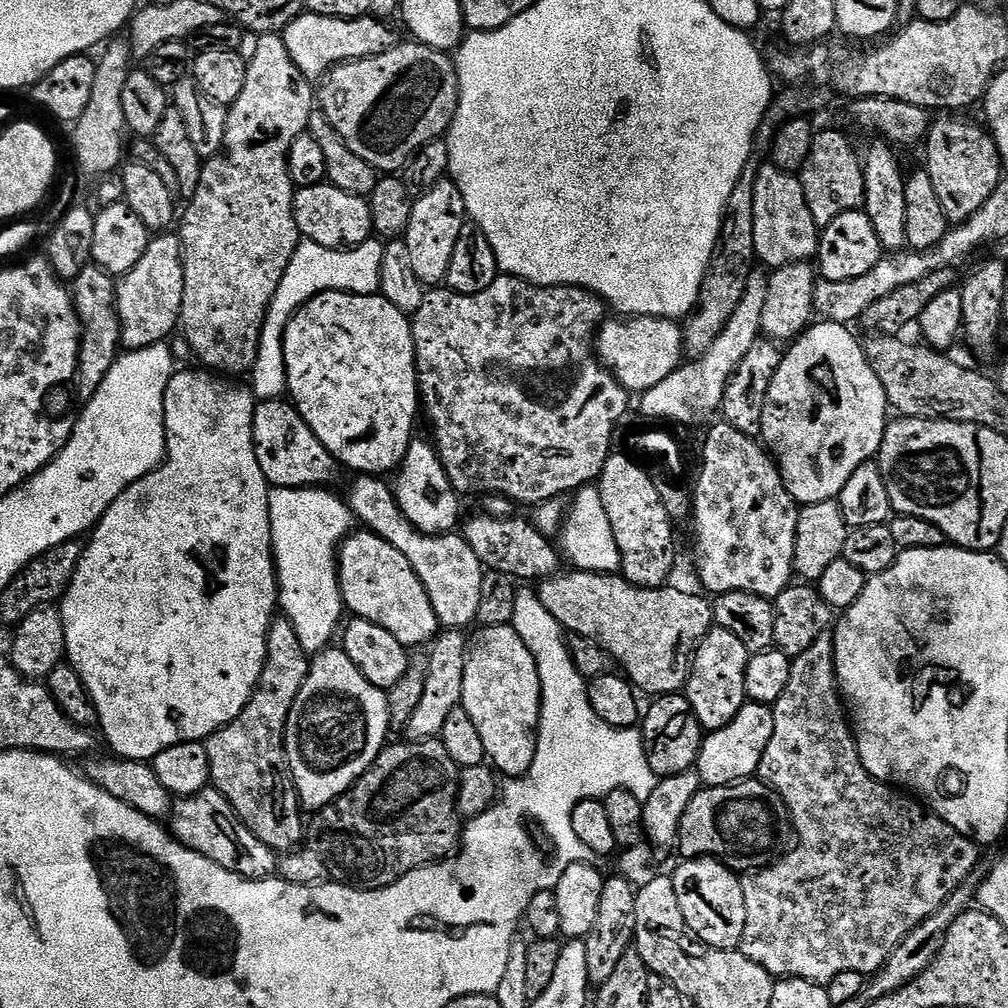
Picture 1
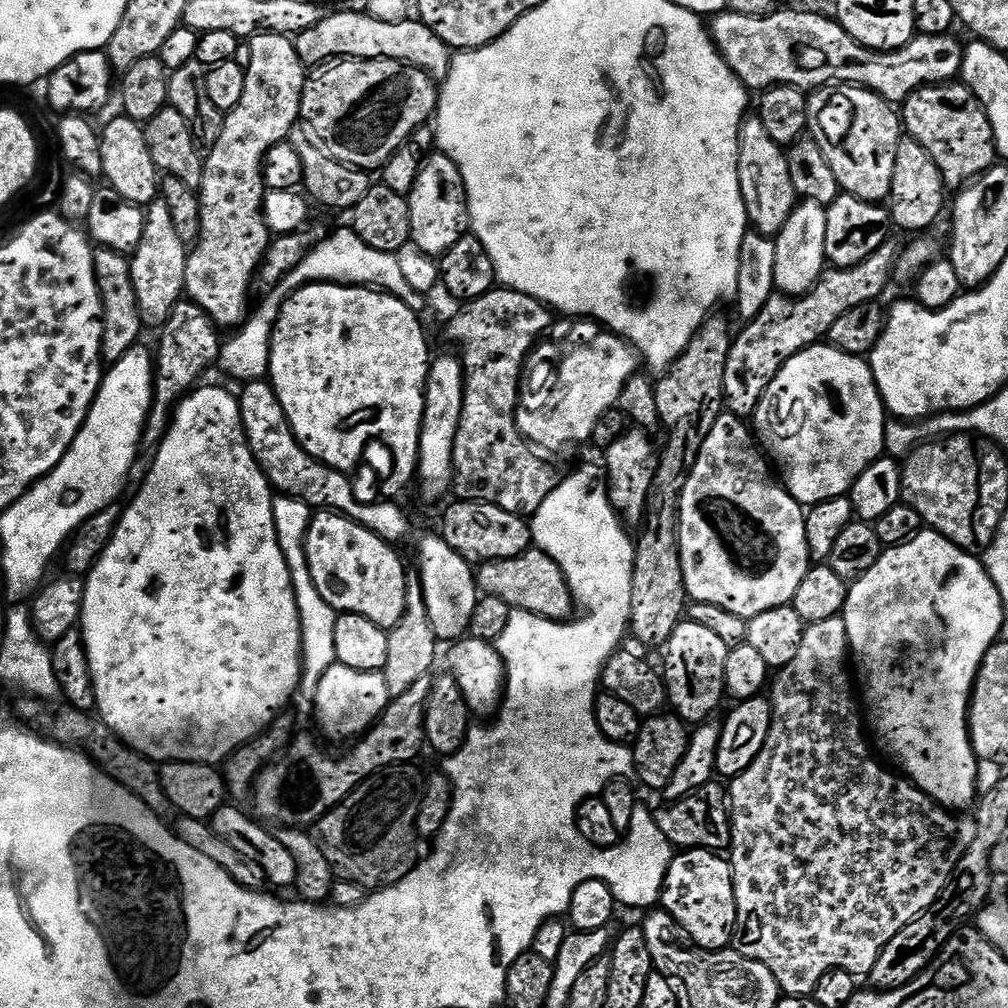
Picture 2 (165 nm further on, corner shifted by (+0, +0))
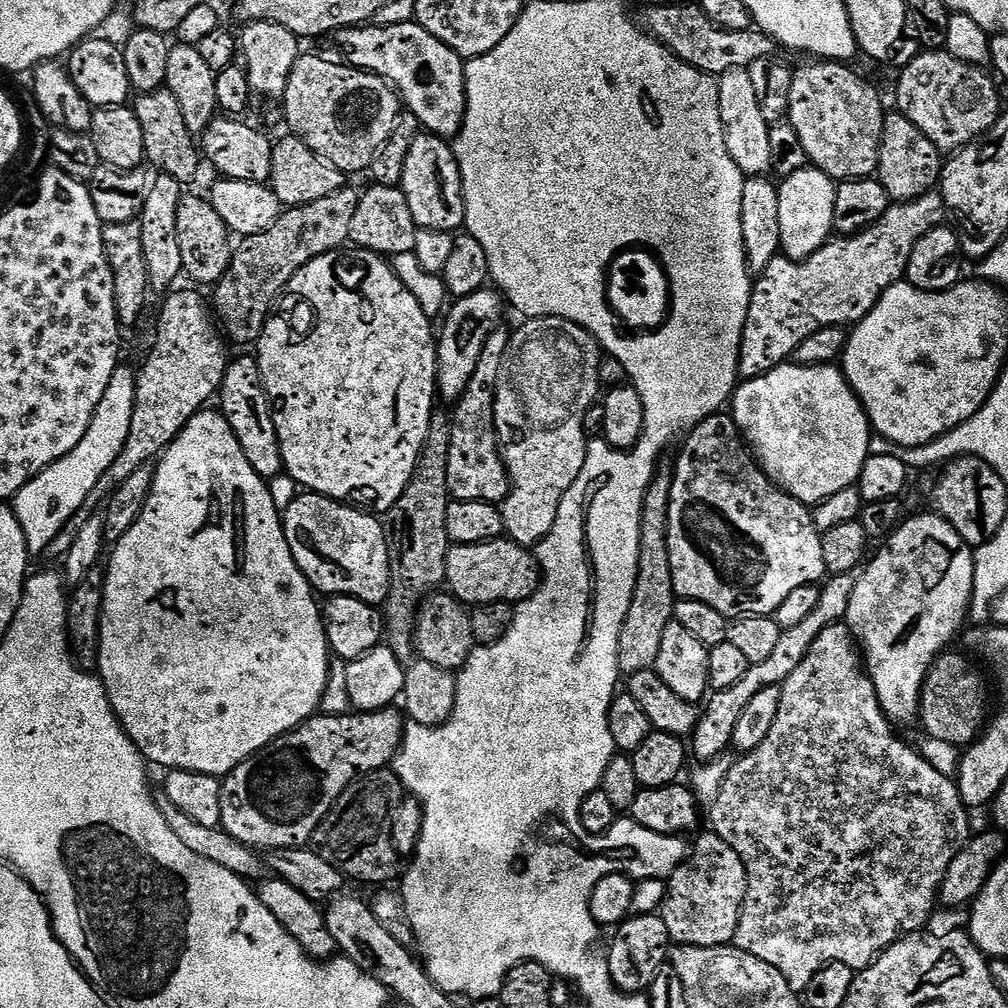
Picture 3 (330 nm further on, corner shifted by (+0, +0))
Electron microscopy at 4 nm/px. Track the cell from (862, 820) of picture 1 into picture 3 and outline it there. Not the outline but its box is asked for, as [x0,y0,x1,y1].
[710,622,974,994]

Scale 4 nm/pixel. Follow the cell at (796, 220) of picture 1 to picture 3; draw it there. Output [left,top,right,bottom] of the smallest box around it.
[718,70,772,177]

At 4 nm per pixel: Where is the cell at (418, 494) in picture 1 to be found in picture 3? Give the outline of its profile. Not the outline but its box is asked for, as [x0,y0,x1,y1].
[436,286,506,402]

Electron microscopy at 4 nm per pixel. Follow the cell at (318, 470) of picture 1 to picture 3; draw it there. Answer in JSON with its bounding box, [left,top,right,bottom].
[218,355,284,480]

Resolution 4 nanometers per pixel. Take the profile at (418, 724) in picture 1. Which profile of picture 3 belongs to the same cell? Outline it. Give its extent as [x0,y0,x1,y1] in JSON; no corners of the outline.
[220,707,406,850]

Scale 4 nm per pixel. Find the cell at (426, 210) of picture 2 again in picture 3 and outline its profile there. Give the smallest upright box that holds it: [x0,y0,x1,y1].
[398,134,464,234]

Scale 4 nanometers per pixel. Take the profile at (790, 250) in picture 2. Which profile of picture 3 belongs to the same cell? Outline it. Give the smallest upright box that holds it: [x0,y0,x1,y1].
[778,167,837,260]

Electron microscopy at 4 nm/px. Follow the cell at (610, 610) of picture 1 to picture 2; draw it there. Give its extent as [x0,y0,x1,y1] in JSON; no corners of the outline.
[476,546,574,621]

